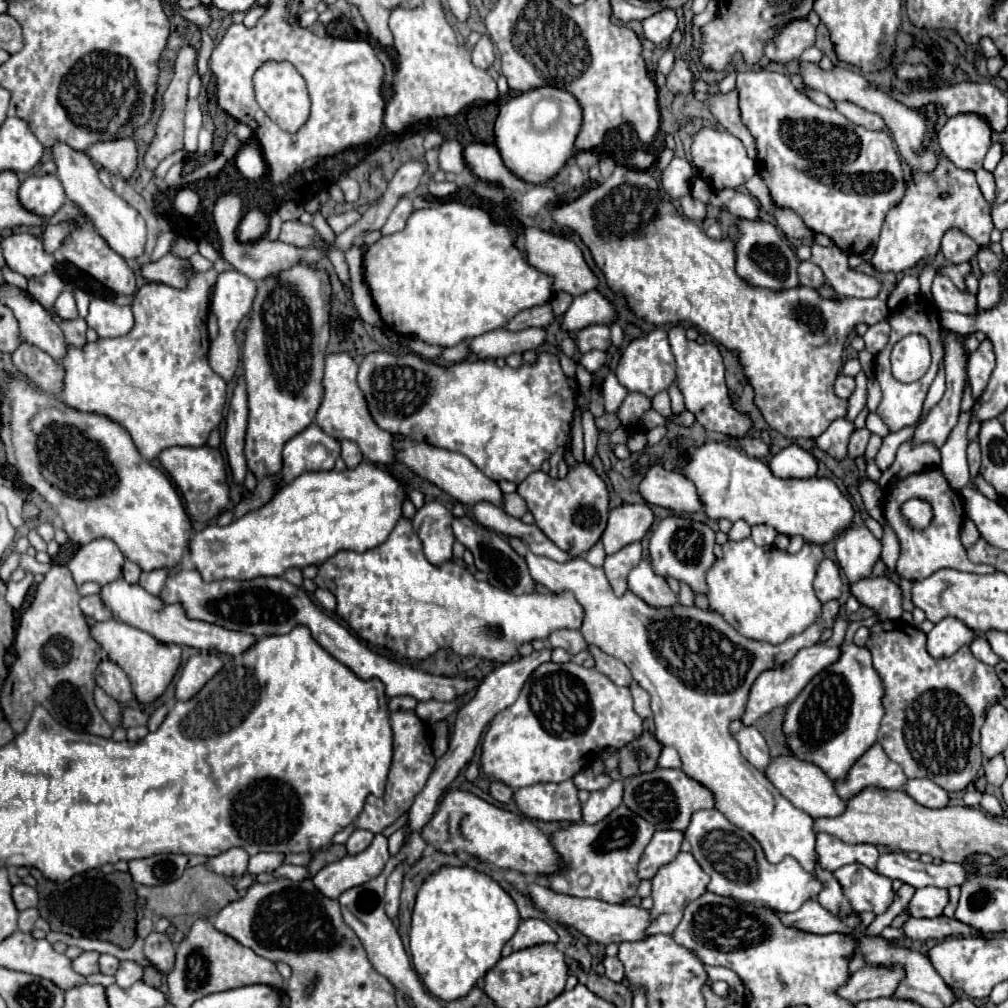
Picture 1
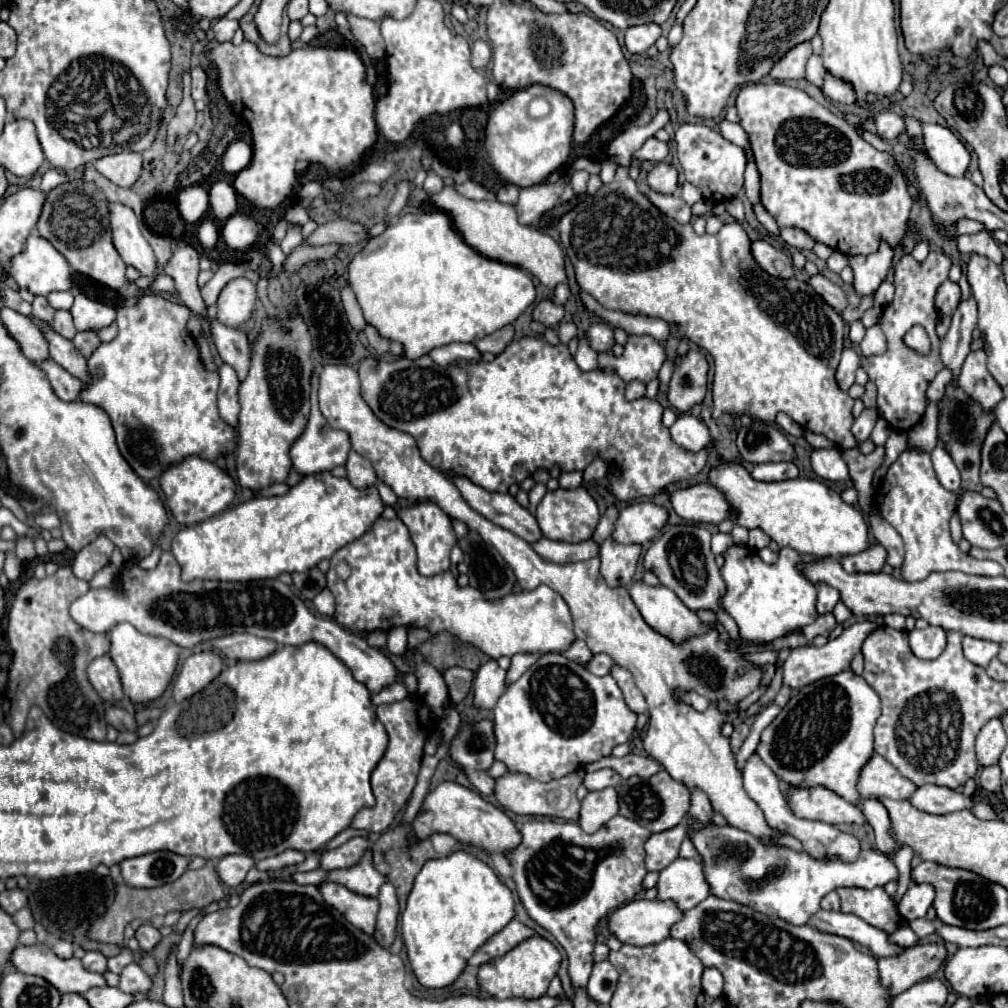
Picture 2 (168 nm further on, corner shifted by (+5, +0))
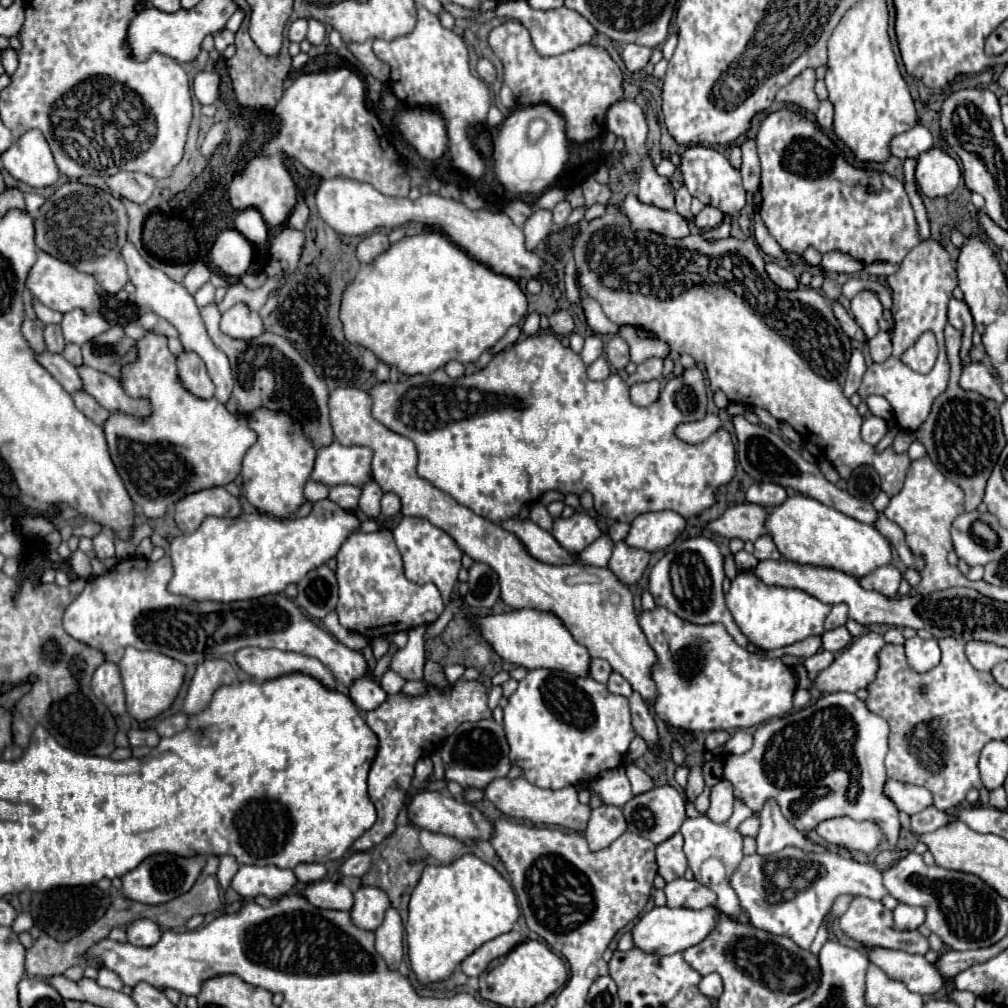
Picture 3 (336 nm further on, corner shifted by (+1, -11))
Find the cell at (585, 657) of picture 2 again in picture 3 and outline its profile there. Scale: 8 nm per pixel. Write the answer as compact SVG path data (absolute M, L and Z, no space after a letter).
M593 659L591 661L591 677L599 683L607 683L609 675L611 675L611 665L605 659Z

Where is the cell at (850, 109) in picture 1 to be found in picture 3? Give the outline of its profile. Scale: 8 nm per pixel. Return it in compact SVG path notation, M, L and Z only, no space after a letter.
M915 125L911 131L905 131L891 141L891 153L899 159L913 157L917 159L923 151L929 151L933 147L933 139L929 129L923 125Z

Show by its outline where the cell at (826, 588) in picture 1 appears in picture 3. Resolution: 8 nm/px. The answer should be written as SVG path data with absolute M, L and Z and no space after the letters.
M839 603L839 605L833 605L831 613L827 615L825 619L825 631L831 631L835 627L841 627L847 623L847 605L845 603Z

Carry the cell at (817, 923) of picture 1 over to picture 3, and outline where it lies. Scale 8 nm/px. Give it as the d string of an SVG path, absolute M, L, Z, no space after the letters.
M871 949L869 961L881 967L891 979L903 981L913 993L933 995L943 987L943 977L939 969L931 965L923 955L907 955L905 951L891 949Z

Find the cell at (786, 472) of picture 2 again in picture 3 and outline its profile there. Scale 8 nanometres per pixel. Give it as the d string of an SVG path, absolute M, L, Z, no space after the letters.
M753 483L745 493L747 503L759 503L763 507L775 507L785 499L787 499L785 489L775 483Z

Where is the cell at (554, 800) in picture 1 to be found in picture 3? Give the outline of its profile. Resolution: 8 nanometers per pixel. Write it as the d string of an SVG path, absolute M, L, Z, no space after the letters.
M517 777L517 779L493 779L487 787L485 787L485 797L495 803L495 807L505 813L507 817L515 817L515 819L529 819L531 823L543 823L543 825L559 825L565 829L573 829L583 833L589 821L589 813L591 807L589 805L581 805L577 799L577 791L575 787L563 787L563 789L541 789L533 783L529 783L525 777Z

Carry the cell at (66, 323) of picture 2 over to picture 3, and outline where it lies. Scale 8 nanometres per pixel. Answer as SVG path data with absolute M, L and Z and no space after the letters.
M67 345L65 351L63 351L63 357L65 357L71 365L75 365L75 367L79 367L79 365L83 363L83 359L81 359L81 347L79 347L79 345Z

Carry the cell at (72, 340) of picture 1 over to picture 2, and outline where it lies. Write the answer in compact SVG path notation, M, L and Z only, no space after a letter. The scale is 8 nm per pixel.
M77 332L75 338L73 338L73 344L75 344L75 348L87 358L87 356L91 356L91 352L93 352L101 342L99 342L99 338L97 338L95 332Z

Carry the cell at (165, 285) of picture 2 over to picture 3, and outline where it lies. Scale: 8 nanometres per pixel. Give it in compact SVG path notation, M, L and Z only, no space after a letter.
M127 243L123 247L123 257L125 257L125 263L127 263L127 269L129 269L129 279L131 283L135 285L135 303L145 309L145 311L153 311L157 313L159 317L163 317L165 321L169 321L177 333L179 333L179 341L183 343L183 349L185 351L191 351L191 353L197 353L205 367L207 367L207 373L211 377L211 381L215 383L215 397L221 401L221 403L227 403L231 391L233 391L233 379L231 379L231 369L229 369L229 359L227 355L223 355L223 351L219 351L215 347L215 343L211 341L207 329L205 329L205 323L199 315L199 307L195 305L195 299L193 295L181 285L181 283L175 283L171 281L163 271L159 269L153 269L151 265L147 265L141 255L137 253L137 249Z

